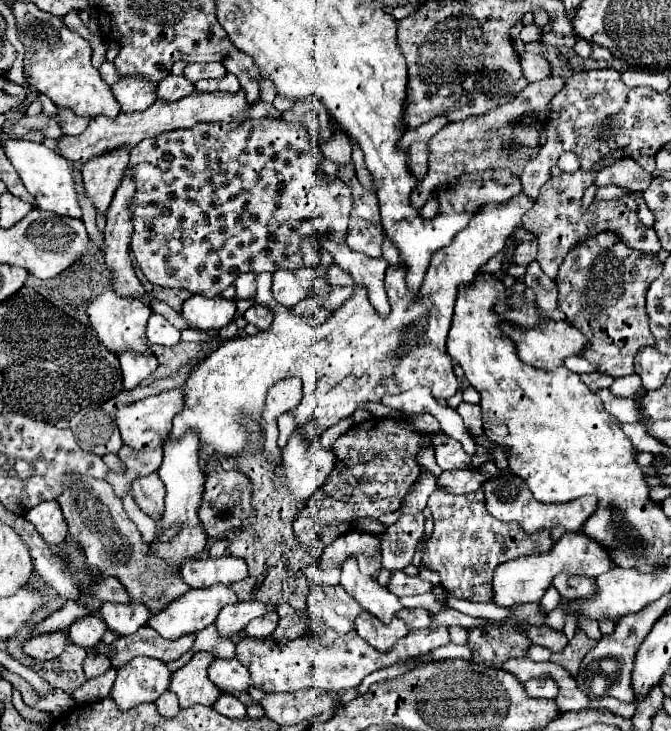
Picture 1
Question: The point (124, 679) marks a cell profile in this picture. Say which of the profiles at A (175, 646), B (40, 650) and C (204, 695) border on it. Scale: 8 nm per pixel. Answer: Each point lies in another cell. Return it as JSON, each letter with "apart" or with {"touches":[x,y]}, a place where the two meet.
{"A":{"touches":[142,656]},"B":"apart","C":{"touches":[170,681]}}

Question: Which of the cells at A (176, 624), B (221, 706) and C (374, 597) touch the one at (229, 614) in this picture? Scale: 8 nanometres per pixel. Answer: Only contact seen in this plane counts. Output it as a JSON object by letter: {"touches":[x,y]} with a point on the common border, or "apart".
{"A":{"touches":[223,607]},"B":"apart","C":"apart"}

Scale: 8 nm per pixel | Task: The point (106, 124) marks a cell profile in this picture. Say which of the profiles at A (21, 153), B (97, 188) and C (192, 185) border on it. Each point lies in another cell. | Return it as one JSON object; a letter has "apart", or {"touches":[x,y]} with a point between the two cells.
{"A":{"touches":[69,159]},"B":{"touches":[105,153]},"C":{"touches":[187,128]}}

